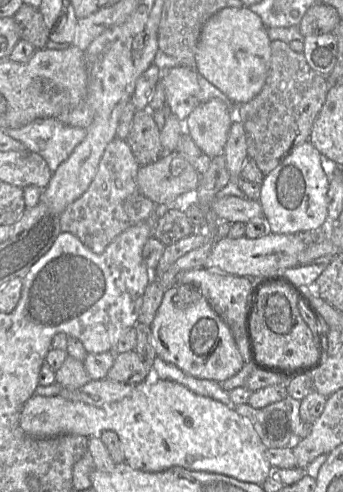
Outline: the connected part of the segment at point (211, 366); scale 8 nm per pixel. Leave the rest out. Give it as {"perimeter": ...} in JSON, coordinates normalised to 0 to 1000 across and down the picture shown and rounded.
{"perimeter":[[[534,577],[481,589],[437,661],[455,724],[569,768],[638,778],[682,764],[708,746],[711,732],[668,665],[574,587],[548,587],[554,604],[525,606],[525,579]]]}

